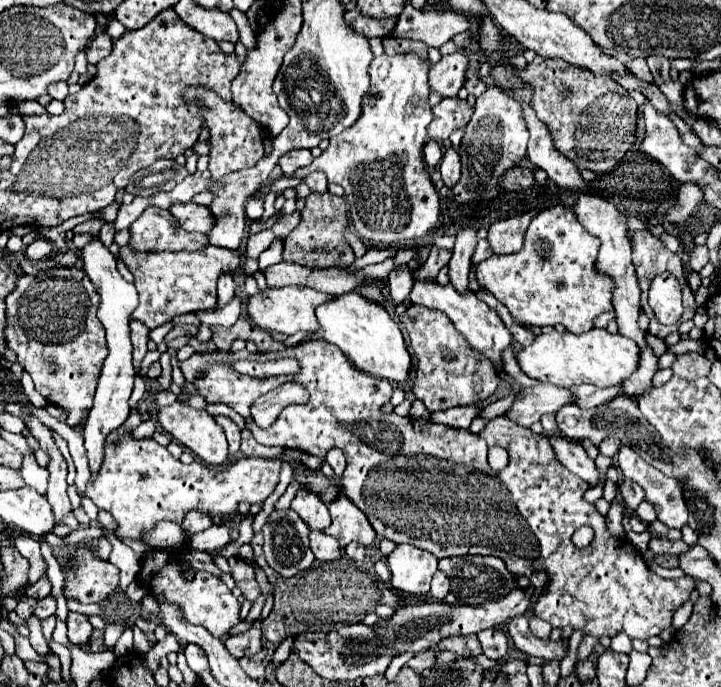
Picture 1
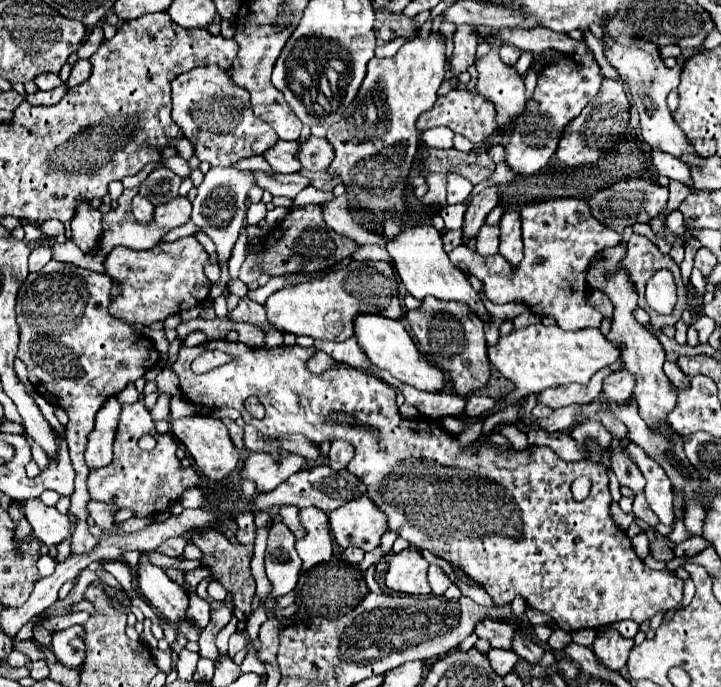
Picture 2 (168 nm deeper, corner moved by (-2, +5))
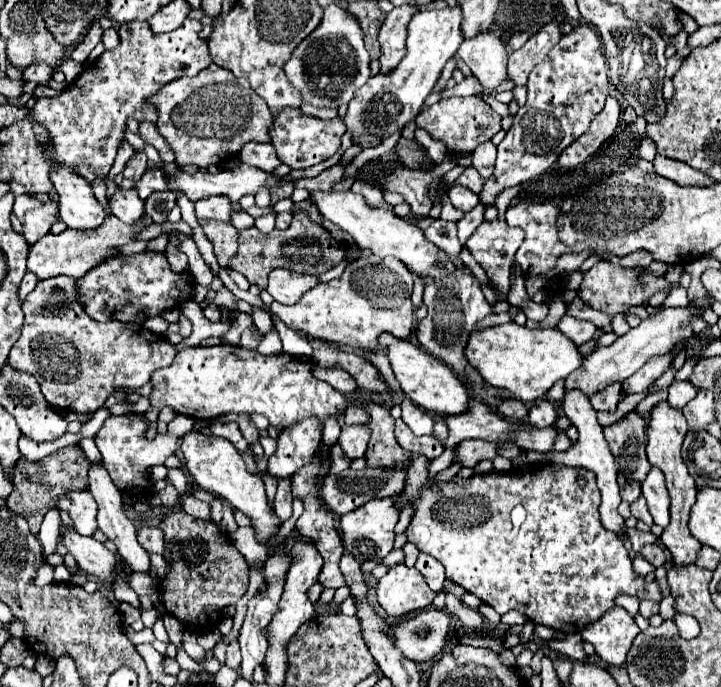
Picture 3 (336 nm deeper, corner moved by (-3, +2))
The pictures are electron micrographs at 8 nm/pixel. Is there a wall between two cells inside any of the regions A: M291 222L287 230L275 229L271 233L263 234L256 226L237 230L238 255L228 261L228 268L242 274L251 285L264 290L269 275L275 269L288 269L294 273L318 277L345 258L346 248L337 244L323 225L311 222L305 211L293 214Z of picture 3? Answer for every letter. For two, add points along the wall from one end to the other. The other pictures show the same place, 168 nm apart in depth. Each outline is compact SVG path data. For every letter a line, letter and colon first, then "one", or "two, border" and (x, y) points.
A: one

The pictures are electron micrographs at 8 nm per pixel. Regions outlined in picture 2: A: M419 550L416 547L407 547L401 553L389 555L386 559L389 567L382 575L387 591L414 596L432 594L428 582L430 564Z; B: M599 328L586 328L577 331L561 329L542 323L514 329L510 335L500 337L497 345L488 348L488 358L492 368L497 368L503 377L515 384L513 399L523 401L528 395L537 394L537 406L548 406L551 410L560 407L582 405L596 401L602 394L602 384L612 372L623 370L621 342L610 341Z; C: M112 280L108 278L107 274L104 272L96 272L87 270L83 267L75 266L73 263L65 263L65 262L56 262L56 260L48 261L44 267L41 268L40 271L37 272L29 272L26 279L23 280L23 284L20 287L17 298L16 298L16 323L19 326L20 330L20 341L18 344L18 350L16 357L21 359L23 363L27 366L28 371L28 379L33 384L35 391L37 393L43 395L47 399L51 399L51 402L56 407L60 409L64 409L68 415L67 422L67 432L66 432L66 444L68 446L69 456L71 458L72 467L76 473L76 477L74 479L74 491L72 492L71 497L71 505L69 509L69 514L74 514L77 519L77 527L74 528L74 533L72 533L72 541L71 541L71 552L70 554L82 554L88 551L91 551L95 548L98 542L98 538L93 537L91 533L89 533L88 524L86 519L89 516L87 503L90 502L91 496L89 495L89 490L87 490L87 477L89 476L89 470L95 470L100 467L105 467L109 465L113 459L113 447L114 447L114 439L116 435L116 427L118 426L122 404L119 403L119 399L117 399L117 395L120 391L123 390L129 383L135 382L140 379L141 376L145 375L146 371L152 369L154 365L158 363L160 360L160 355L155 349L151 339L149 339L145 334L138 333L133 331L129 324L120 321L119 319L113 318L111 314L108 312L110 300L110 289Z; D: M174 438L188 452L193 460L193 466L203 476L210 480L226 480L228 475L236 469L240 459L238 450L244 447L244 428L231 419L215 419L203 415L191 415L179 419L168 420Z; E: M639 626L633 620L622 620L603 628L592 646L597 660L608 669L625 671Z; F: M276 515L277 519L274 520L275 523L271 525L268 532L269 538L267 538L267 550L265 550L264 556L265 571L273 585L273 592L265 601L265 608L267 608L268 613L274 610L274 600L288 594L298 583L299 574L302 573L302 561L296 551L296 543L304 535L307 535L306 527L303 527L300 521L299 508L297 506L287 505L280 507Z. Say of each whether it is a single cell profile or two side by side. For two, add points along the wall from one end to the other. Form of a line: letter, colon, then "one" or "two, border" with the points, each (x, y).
A: one
B: two, border (620, 358), (600, 369), (585, 384), (570, 382), (565, 385), (549, 386), (536, 393)
C: two, border (116, 395), (109, 396), (94, 414), (94, 423), (83, 452), (84, 461), (90, 469)
D: two, border (222, 419), (231, 442), (238, 449)
E: two, border (609, 626), (613, 627), (625, 638), (633, 639)
F: two, border (277, 519), (288, 528), (298, 539)

